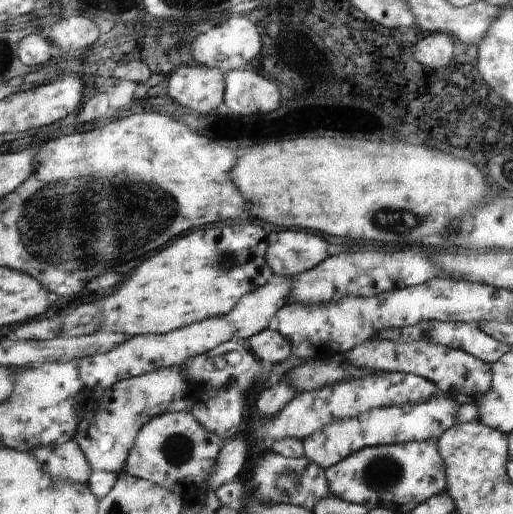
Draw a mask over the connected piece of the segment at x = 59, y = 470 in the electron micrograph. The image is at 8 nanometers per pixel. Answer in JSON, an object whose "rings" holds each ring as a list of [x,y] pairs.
{"rings":[[[75,440],[38,447],[31,452],[56,478],[87,484],[94,473],[83,448]]]}

